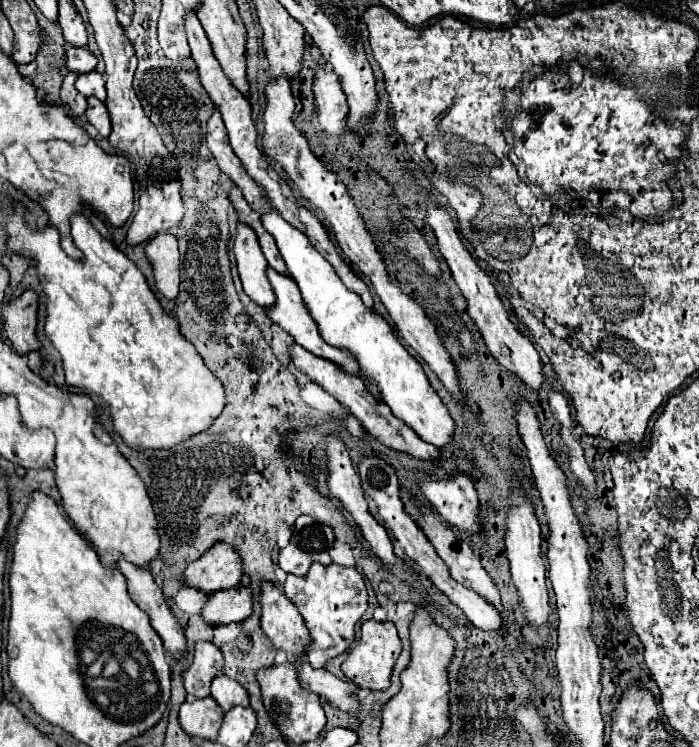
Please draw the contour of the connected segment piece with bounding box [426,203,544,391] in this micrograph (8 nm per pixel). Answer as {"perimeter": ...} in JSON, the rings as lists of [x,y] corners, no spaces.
{"perimeter":[[[430,203],[428,205],[428,217],[426,217],[428,225],[434,229],[436,233],[436,239],[438,239],[438,247],[440,247],[440,253],[444,255],[450,271],[452,271],[452,277],[456,281],[456,285],[460,287],[462,295],[466,297],[466,303],[468,303],[468,315],[472,317],[472,321],[476,323],[482,339],[484,339],[484,345],[486,349],[490,351],[490,355],[498,361],[500,365],[500,371],[502,373],[510,373],[514,375],[520,383],[524,383],[530,391],[540,391],[542,389],[542,383],[544,383],[544,377],[540,375],[540,369],[542,369],[542,363],[540,363],[540,357],[534,349],[534,345],[530,343],[528,337],[524,337],[518,327],[512,323],[508,311],[504,309],[498,293],[496,293],[496,287],[492,285],[492,279],[490,275],[486,275],[480,265],[476,263],[476,259],[464,249],[462,245],[462,239],[460,235],[456,233],[454,229],[454,223],[450,219],[450,215]]]}

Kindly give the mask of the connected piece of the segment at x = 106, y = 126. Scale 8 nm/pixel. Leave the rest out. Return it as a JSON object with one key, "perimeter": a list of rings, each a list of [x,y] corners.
{"perimeter":[[[88,97],[88,109],[86,109],[86,117],[88,121],[98,129],[98,133],[102,137],[110,135],[110,115],[106,111],[106,105],[96,99],[96,97]]]}

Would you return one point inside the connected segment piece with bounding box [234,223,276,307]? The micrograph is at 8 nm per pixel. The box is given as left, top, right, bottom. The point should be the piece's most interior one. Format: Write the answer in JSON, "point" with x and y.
{"point":[252,266]}

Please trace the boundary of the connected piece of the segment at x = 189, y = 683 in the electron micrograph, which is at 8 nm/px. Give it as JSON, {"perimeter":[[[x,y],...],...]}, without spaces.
{"perimeter":[[[198,641],[194,649],[194,661],[184,673],[184,687],[190,699],[204,699],[210,695],[212,679],[222,671],[222,651],[210,641]]]}

